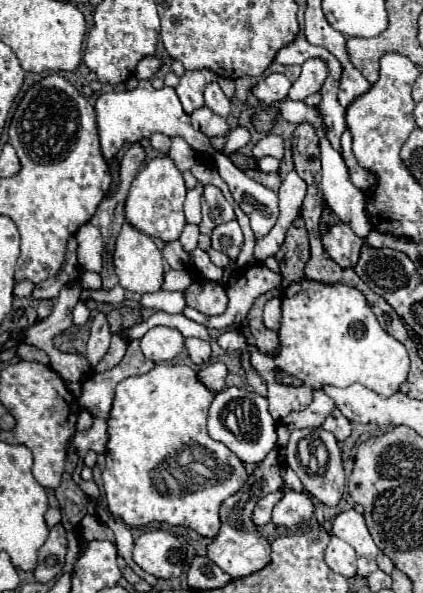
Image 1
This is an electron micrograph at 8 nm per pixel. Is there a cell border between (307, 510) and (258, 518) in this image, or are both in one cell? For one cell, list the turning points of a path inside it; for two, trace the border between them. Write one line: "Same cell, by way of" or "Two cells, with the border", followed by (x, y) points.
Two cells, with the border (272, 521), (273, 507), (278, 503), (278, 500), (281, 500), (284, 490)

